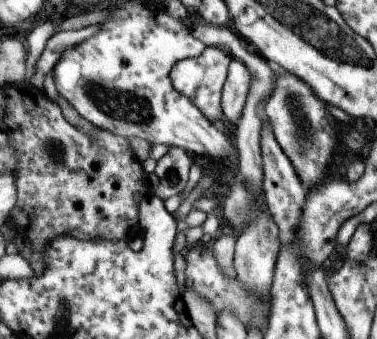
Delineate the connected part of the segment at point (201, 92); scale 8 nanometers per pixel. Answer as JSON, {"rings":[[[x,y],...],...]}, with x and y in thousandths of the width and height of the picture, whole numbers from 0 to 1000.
{"rings":[[[554,136],[533,165],[475,180],[451,218],[462,257],[477,277],[496,280],[496,289],[504,289],[507,301],[515,301],[560,360],[597,354],[589,271],[602,242],[615,177],[618,162],[599,142]]]}

